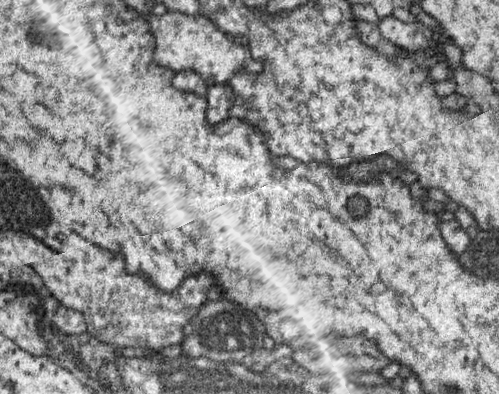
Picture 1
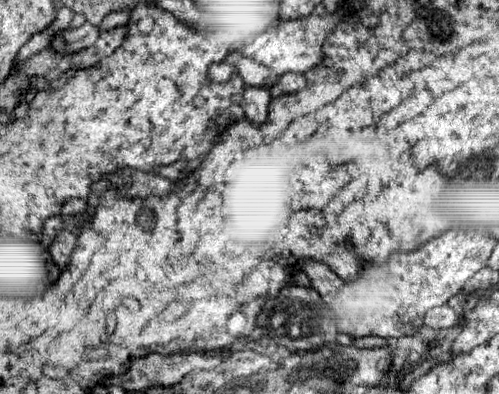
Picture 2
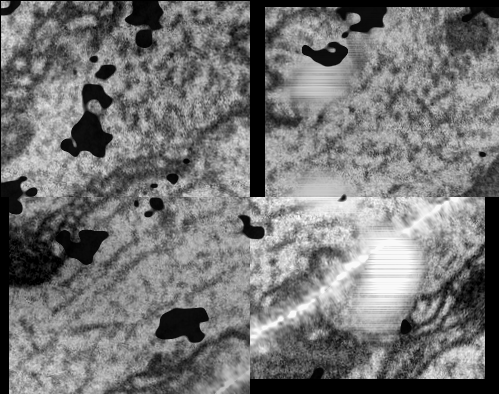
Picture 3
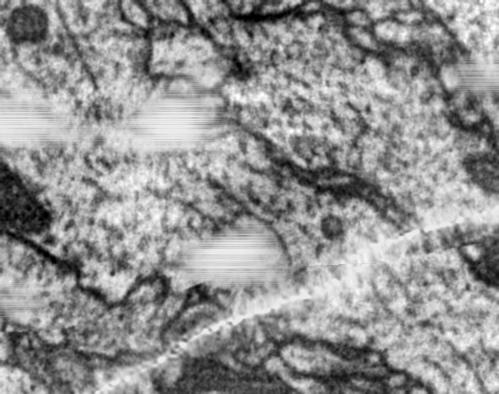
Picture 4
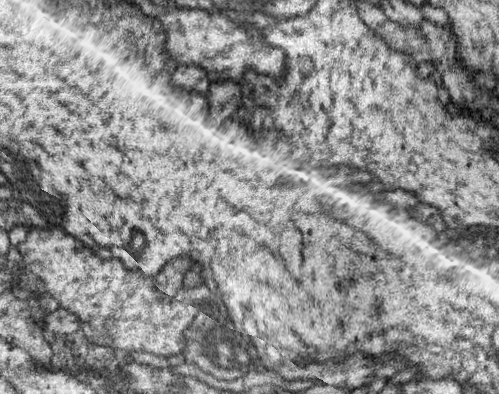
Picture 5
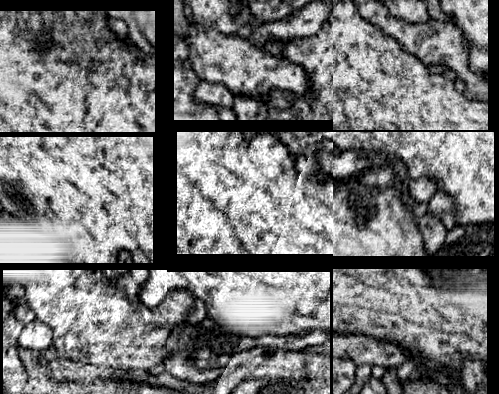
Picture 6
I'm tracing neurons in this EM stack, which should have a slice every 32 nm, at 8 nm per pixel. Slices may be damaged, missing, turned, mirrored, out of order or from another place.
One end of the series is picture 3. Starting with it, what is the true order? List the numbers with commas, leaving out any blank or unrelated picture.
3, 4, 1, 2, 5, 6

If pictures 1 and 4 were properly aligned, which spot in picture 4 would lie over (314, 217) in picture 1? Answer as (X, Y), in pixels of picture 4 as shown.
(289, 234)

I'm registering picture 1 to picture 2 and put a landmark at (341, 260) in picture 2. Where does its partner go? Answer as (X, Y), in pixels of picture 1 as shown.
(175, 270)

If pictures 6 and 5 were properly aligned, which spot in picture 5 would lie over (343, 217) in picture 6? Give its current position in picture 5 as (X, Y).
(318, 213)

